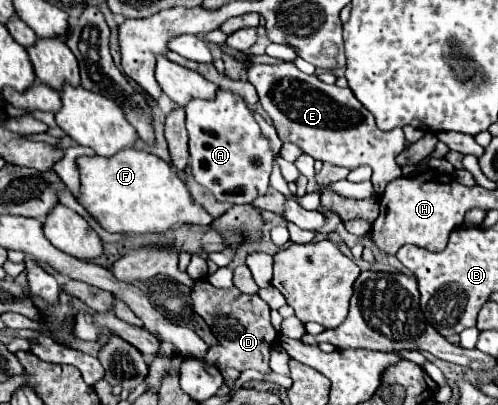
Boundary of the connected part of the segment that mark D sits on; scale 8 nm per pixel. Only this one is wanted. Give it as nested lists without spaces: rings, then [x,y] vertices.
[[[197,279],[191,289],[193,309],[197,315],[205,319],[211,327],[213,335],[219,339],[217,347],[211,347],[205,355],[205,361],[215,365],[219,371],[233,367],[237,371],[255,369],[261,373],[269,373],[269,351],[273,343],[277,343],[277,331],[269,321],[269,305],[257,295],[245,295],[237,287],[217,289],[207,279]]]

